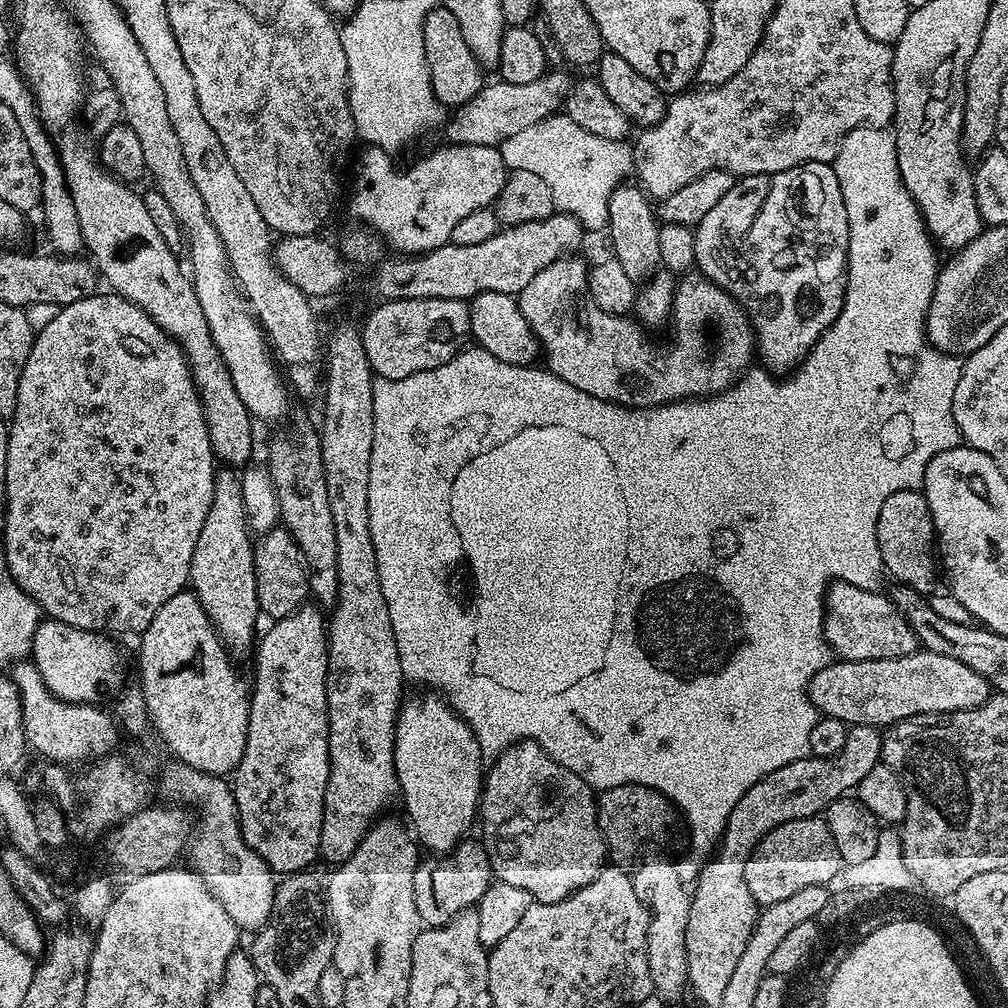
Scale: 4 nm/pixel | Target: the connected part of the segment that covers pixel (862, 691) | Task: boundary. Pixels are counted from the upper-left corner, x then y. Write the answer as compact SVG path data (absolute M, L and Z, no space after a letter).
M917 650L898 658L837 659L818 670L808 685L808 696L817 713L849 726L891 726L906 717L926 713L965 712L984 704L991 695L991 685L976 670L956 658L927 650Z

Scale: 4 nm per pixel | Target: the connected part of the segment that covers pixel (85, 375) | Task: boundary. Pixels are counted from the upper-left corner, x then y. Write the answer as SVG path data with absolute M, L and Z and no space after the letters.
M107 295L87 296L78 302L63 305L56 311L54 318L50 318L50 322L43 324L39 331L35 333L32 349L26 358L26 366L22 366L22 378L18 382L18 406L14 410L8 429L6 482L2 485L2 492L4 492L4 548L2 548L2 554L6 558L8 569L16 585L27 596L34 598L34 602L40 605L41 613L45 617L61 620L70 626L90 630L91 632L105 634L136 632L135 634L143 634L148 629L148 624L154 618L154 614L158 614L158 610L162 610L162 606L166 606L166 602L170 602L170 598L174 598L174 594L185 591L186 585L189 583L188 575L190 574L190 562L194 558L194 546L198 546L198 534L202 534L202 522L206 522L206 514L210 514L210 502L214 498L214 478L218 471L218 461L212 451L210 434L204 417L204 406L200 402L200 392L196 389L196 384L192 380L192 369L189 368L188 359L184 357L180 345L160 329L154 318L146 310L137 306L134 302L130 302L125 296Z

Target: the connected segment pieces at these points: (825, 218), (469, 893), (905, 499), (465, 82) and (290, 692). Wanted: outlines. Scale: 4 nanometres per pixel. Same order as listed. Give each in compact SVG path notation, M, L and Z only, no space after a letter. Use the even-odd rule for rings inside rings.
M811 160L805 164L799 164L788 170L761 174L758 176L741 176L729 192L726 198L722 198L710 209L710 214L702 218L695 225L696 241L694 242L694 254L696 255L695 267L701 276L708 279L711 284L716 284L723 292L731 294L736 303L743 308L748 315L748 322L752 325L754 333L754 348L773 374L788 374L801 362L808 359L812 347L817 344L832 323L838 318L838 314L844 305L844 295L848 292L848 215L846 214L846 202L842 196L842 186L838 182L838 174L832 164L823 164L817 160Z
M465 839L456 845L447 854L441 855L436 860L421 859L416 865L414 874L414 902L418 906L418 914L421 921L428 926L443 926L449 920L459 917L465 911L464 907L479 904L482 894L486 894L488 885L493 879L494 873L488 861L488 851L484 849L483 843Z
M902 490L890 494L890 498L882 502L882 510L878 513L876 537L885 569L890 576L892 572L896 582L921 594L933 591L931 588L936 580L936 568L938 572L938 560L934 555L938 548L938 541L930 506L926 502L923 491ZM932 552L934 557L932 557Z
M437 6L426 14L424 45L430 82L437 100L446 106L459 106L471 102L484 87L486 77L483 76L485 73L482 66L474 58L470 46L466 46L466 38L462 38L462 26L458 26L458 18L454 18L454 14L450 14L448 8Z
M305 603L293 610L290 615L279 617L275 622L272 622L272 625L268 628L268 633L265 636L263 633L259 637L254 648L254 653L256 652L256 681L250 684L246 746L240 759L240 765L234 770L236 780L234 779L232 784L232 793L236 795L236 815L240 818L240 833L244 835L245 840L254 845L260 857L278 874L305 871L311 865L308 863L314 858L317 859L317 849L320 846L326 782L330 778L330 754L328 753L328 629L325 613L323 616L319 610L321 611L315 603Z

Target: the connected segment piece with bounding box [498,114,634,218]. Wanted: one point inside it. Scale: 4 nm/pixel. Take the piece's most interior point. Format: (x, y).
(582, 169)

